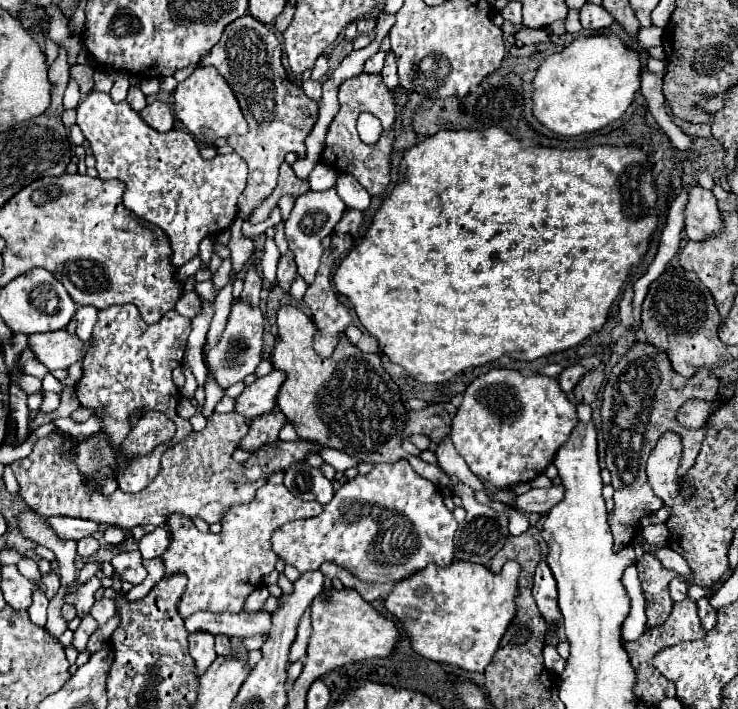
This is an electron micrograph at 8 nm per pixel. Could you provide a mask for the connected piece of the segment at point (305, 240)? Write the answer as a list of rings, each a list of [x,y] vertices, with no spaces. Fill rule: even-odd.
[[[335,187],[325,189],[325,191],[307,191],[295,199],[295,207],[291,209],[289,219],[285,221],[285,235],[289,241],[289,249],[295,255],[297,273],[305,279],[305,283],[309,283],[309,285],[313,283],[317,267],[319,267],[319,259],[323,255],[321,241],[333,233],[335,225],[339,223],[339,219],[343,217],[345,211],[347,211],[347,207],[339,199]]]

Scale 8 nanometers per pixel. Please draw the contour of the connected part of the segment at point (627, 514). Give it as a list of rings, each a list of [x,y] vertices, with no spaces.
[[[635,341],[611,369],[611,377],[605,385],[601,401],[601,429],[607,443],[605,463],[611,471],[611,485],[615,489],[615,507],[609,511],[607,517],[615,551],[631,545],[633,537],[639,531],[641,517],[647,517],[649,513],[661,509],[661,499],[653,493],[645,475],[647,457],[651,455],[659,437],[665,431],[687,433],[687,429],[681,429],[681,425],[677,425],[677,409],[685,401],[697,397],[709,397],[713,401],[713,397],[717,397],[717,387],[719,379],[707,367],[701,367],[693,377],[687,379],[671,367],[665,351],[643,341]]]

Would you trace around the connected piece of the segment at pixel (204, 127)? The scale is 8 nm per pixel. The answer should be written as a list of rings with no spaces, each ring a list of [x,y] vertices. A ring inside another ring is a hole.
[[[211,67],[197,69],[193,75],[189,75],[183,83],[179,83],[175,87],[173,111],[175,111],[177,119],[187,127],[187,131],[195,137],[195,141],[199,141],[203,145],[209,145],[219,137],[247,133],[247,121],[241,113],[237,99],[233,97],[233,91],[229,89],[227,81]]]

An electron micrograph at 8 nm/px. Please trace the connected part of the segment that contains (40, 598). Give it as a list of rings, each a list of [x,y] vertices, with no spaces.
[[[35,585],[35,595],[33,595],[33,605],[27,609],[29,611],[29,619],[33,621],[33,623],[37,623],[39,627],[43,627],[45,625],[45,613],[47,613],[47,597],[45,597],[45,593],[39,589],[39,585]]]

